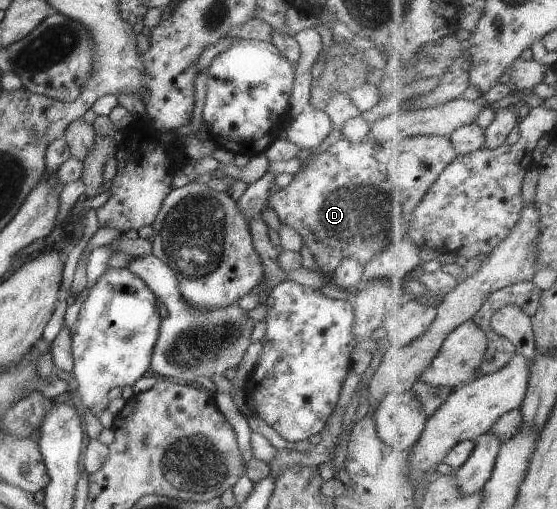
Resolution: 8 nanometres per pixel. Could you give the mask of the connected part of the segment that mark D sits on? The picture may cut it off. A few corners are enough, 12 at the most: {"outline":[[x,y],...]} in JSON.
{"outline":[[336,136],[265,207],[323,274],[408,237],[449,136]]}

